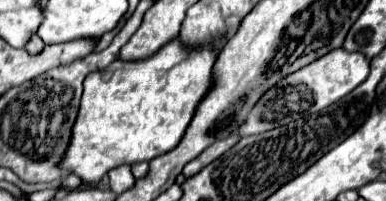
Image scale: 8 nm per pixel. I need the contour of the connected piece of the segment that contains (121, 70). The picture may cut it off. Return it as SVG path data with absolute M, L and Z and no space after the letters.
M179 37L167 43L159 53L143 61L113 61L109 69L89 73L85 79L85 89L81 97L81 109L77 113L71 141L63 161L59 163L61 169L75 173L83 183L93 185L99 183L101 177L119 165L135 165L143 161L151 161L157 155L171 151L183 137L195 107L205 97L211 87L211 67L217 59L217 53L211 49L203 51L187 51Z

